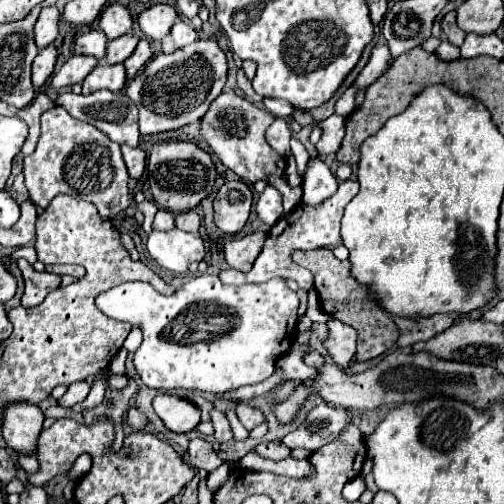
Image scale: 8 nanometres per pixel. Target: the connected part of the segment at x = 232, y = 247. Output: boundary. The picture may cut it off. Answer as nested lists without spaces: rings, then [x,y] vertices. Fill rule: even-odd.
[[[255,231],[245,235],[243,239],[233,239],[225,243],[225,259],[229,267],[239,271],[249,271],[257,255],[261,253],[267,239],[267,231]]]

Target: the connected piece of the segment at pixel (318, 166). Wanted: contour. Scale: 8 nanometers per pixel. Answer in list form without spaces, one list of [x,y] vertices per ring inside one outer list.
[[[311,159],[303,179],[303,203],[319,207],[337,191],[337,187],[337,177],[333,177],[329,167],[321,159]]]

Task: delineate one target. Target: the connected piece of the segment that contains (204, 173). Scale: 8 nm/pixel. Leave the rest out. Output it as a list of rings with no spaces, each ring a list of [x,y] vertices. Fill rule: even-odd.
[[[187,141],[157,143],[149,155],[147,175],[149,175],[149,189],[153,193],[153,201],[157,203],[157,207],[169,209],[173,213],[195,209],[213,191],[217,179],[211,155],[199,149],[195,143]]]

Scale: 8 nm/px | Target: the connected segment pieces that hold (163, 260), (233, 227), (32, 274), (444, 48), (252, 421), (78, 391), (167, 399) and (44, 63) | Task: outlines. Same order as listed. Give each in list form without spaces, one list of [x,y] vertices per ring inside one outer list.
[[[179,229],[151,231],[147,237],[149,255],[165,269],[173,273],[185,273],[191,263],[205,259],[205,243],[199,235],[191,235]]]
[[[227,181],[215,201],[215,225],[223,231],[223,233],[237,233],[243,229],[245,221],[249,219],[249,211],[251,211],[251,203],[253,203],[253,193],[247,187],[247,183],[243,181]]]
[[[27,261],[21,263],[21,273],[23,273],[23,279],[25,279],[25,293],[23,293],[23,299],[21,299],[23,307],[35,307],[35,305],[43,303],[47,293],[55,291],[61,283],[59,275],[53,275],[53,273],[47,273],[47,271],[37,273]]]
[[[443,41],[439,47],[437,47],[437,51],[435,51],[441,59],[445,59],[445,61],[453,61],[453,59],[459,59],[461,55],[459,55],[459,47],[455,47],[455,45],[449,45],[447,41]]]
[[[237,405],[237,417],[239,417],[239,421],[243,423],[243,427],[247,429],[247,431],[251,431],[253,427],[257,427],[257,425],[261,425],[263,423],[263,413],[261,411],[257,411],[257,409],[253,409],[253,407],[249,407],[249,405]]]
[[[87,381],[71,383],[71,385],[67,387],[67,391],[65,391],[65,395],[59,399],[59,405],[63,405],[63,407],[71,407],[71,405],[83,401],[83,399],[87,397],[87,393],[89,393],[89,383],[87,383]]]
[[[157,395],[153,401],[155,413],[165,423],[165,427],[173,433],[189,433],[197,427],[201,419],[201,411],[187,399],[173,395]]]
[[[53,45],[39,51],[39,55],[33,61],[33,85],[35,85],[35,89],[41,89],[45,85],[45,81],[53,73],[55,59],[57,59],[57,49]]]

